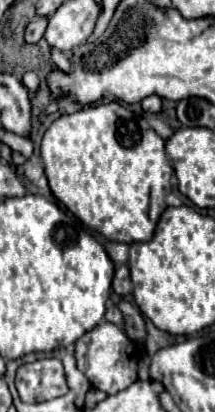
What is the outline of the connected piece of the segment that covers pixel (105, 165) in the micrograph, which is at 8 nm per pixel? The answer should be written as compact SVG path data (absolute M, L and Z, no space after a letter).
M119 103L85 107L77 113L55 119L43 135L41 159L53 195L87 227L99 231L109 241L135 243L153 237L155 223L165 211L165 195L171 191L171 161L165 153L165 141L149 127L145 117L135 115Z

